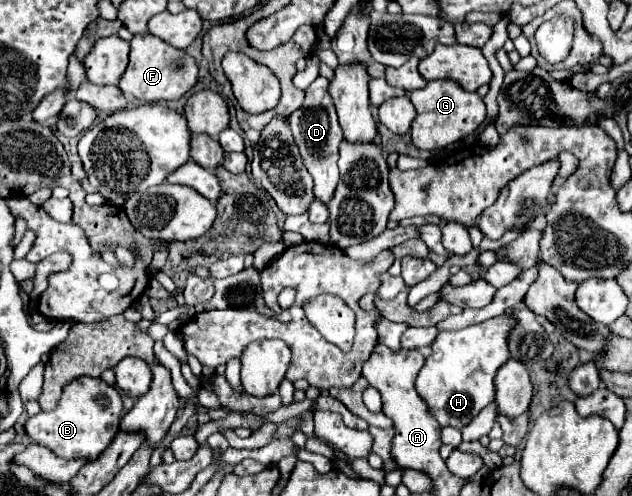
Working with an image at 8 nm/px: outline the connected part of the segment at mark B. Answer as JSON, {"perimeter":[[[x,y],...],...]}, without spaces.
{"perimeter":[[[78,377],[76,381],[64,387],[64,393],[56,409],[40,411],[38,415],[30,417],[24,429],[34,443],[52,449],[56,455],[64,459],[76,459],[76,457],[96,459],[118,433],[120,415],[122,415],[122,399],[114,385],[108,385],[106,381],[96,377]]]}

